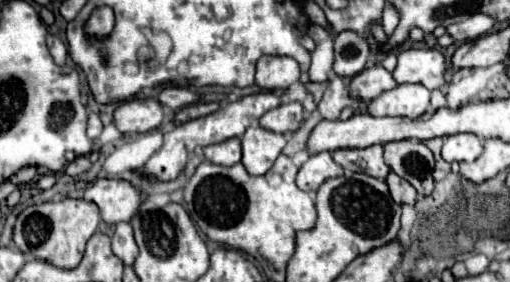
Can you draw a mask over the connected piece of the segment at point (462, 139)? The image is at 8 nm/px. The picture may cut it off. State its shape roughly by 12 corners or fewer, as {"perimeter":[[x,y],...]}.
{"perimeter":[[473,134],[447,136],[445,162],[473,162],[481,140]]}

